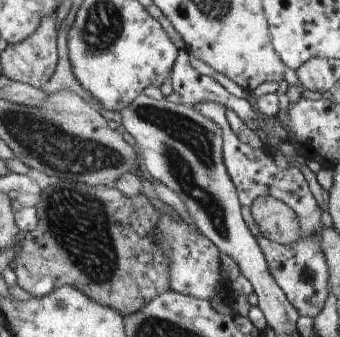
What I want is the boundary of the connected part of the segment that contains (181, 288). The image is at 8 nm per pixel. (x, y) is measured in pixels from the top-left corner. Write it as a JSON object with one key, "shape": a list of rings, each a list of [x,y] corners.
{"shape":[[[172,214],[161,215],[161,224],[157,228],[157,240],[161,241],[162,249],[169,257],[170,272],[169,280],[172,290],[185,296],[196,297],[199,300],[208,300],[216,297],[224,278],[220,270],[220,252],[221,250],[207,240],[191,225],[188,225],[181,216]]]}

